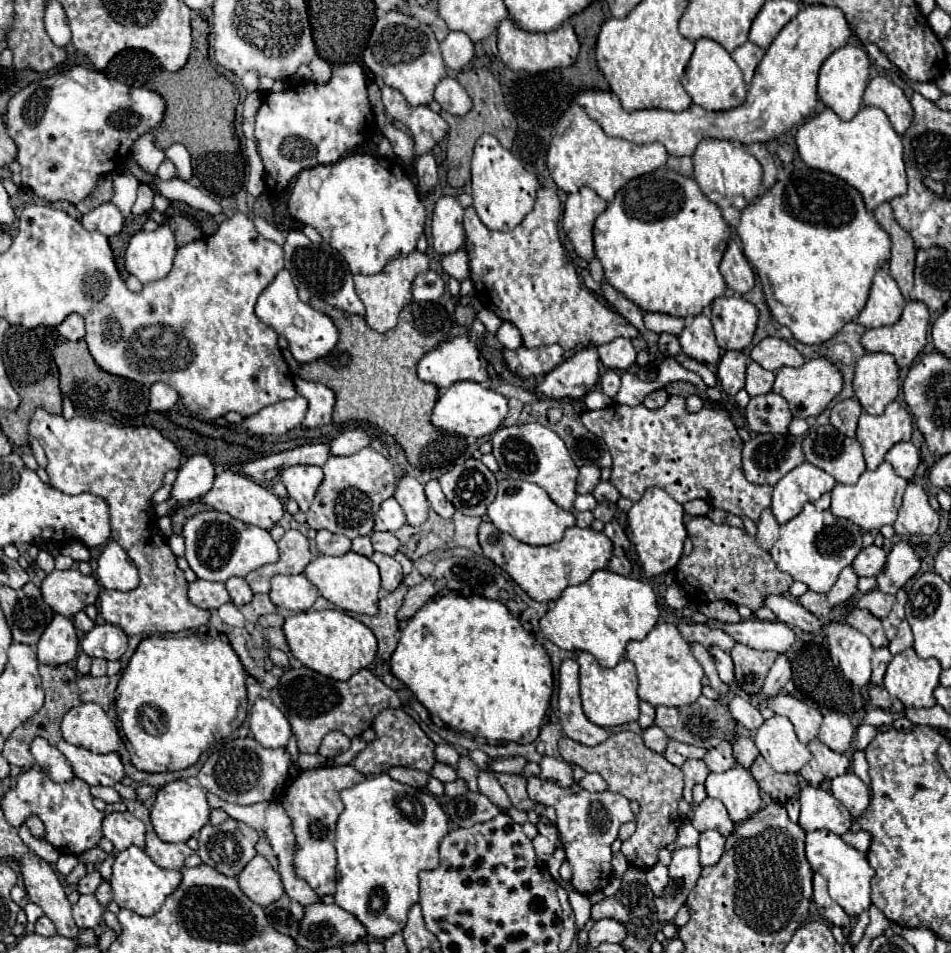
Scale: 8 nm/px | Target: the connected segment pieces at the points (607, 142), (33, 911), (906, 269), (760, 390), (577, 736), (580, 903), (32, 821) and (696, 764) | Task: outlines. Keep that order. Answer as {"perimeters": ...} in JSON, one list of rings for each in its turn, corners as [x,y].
{"perimeters":[[[[572,105],[558,121],[556,135],[548,149],[548,169],[554,183],[564,193],[576,193],[580,187],[594,189],[604,201],[612,203],[616,191],[644,173],[652,173],[666,163],[666,149],[662,143],[630,145],[630,141],[608,137],[596,121],[592,121],[582,107]]],[[[26,903],[24,911],[26,911],[26,917],[28,917],[28,925],[26,925],[26,929],[28,929],[28,931],[32,931],[32,929],[34,929],[36,919],[38,919],[38,917],[42,917],[44,913],[42,913],[42,909],[40,909],[38,905],[34,905],[34,903]]],[[[882,203],[874,209],[876,221],[886,229],[892,239],[892,257],[890,257],[890,275],[896,279],[902,295],[908,299],[914,287],[914,257],[916,245],[908,231],[904,231],[892,215],[890,203]]],[[[750,363],[748,365],[748,371],[746,371],[746,391],[750,397],[756,397],[756,395],[766,395],[772,391],[772,385],[774,385],[774,379],[776,375],[772,371],[766,371],[762,369],[758,363]]],[[[566,659],[560,667],[560,725],[566,737],[582,743],[582,745],[600,745],[610,733],[604,727],[594,725],[582,711],[580,691],[578,691],[578,663],[574,659]]],[[[568,891],[570,895],[570,905],[574,909],[574,915],[576,915],[576,925],[578,927],[584,927],[584,923],[590,919],[590,899],[582,893],[576,893],[576,891]]],[[[30,815],[24,825],[30,829],[30,833],[32,833],[36,839],[42,839],[42,837],[44,837],[44,823],[42,823],[36,815]]],[[[688,759],[682,771],[684,771],[684,799],[692,803],[692,787],[696,783],[704,783],[710,771],[702,759]]]]}

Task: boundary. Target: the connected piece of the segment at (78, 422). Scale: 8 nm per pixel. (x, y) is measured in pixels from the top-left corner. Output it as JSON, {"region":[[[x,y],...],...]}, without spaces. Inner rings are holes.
{"region":[[[42,407],[36,409],[34,417],[30,419],[28,427],[30,435],[40,441],[40,445],[46,451],[48,465],[46,473],[50,477],[50,485],[62,493],[76,495],[82,491],[94,493],[98,497],[104,497],[110,507],[110,525],[112,525],[112,539],[124,547],[124,551],[130,555],[130,559],[136,563],[140,571],[140,585],[134,591],[121,592],[116,590],[103,590],[100,595],[100,613],[104,621],[112,625],[120,625],[128,637],[138,633],[180,633],[186,629],[198,629],[210,621],[210,611],[200,609],[188,601],[188,581],[184,579],[184,571],[176,565],[176,555],[168,547],[162,533],[156,529],[154,521],[154,505],[152,495],[156,489],[160,489],[164,473],[168,469],[180,467],[180,451],[178,447],[168,441],[156,427],[152,426],[124,426],[98,419],[64,419],[62,415],[50,415]]]}

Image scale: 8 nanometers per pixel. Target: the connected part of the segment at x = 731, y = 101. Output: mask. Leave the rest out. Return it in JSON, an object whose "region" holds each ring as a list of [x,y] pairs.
{"region":[[[698,39],[696,49],[682,75],[682,85],[696,105],[706,111],[726,111],[744,103],[746,83],[742,79],[740,67],[734,63],[730,53],[712,39]]]}

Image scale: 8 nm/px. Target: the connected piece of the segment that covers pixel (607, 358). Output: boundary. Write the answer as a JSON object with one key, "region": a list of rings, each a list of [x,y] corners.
{"region":[[[618,337],[606,345],[600,345],[598,353],[602,365],[610,369],[628,369],[634,365],[636,359],[636,349],[632,347],[632,341],[626,337]]]}

